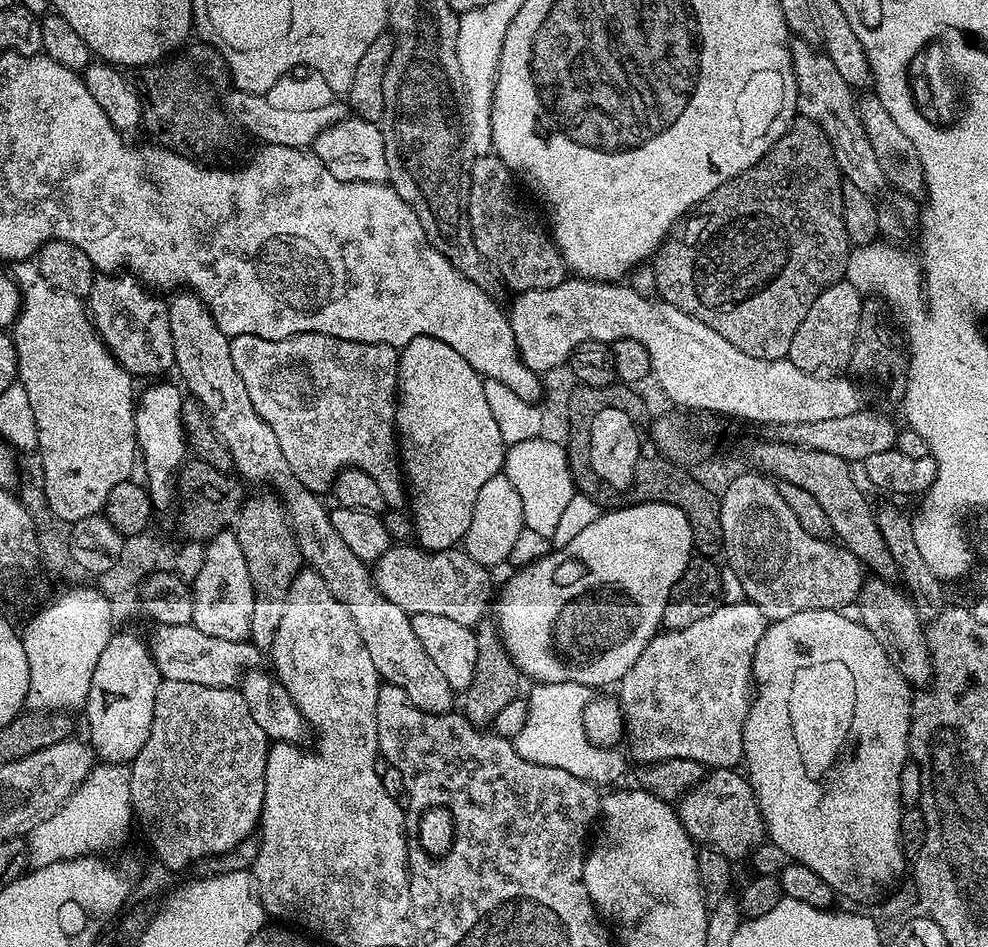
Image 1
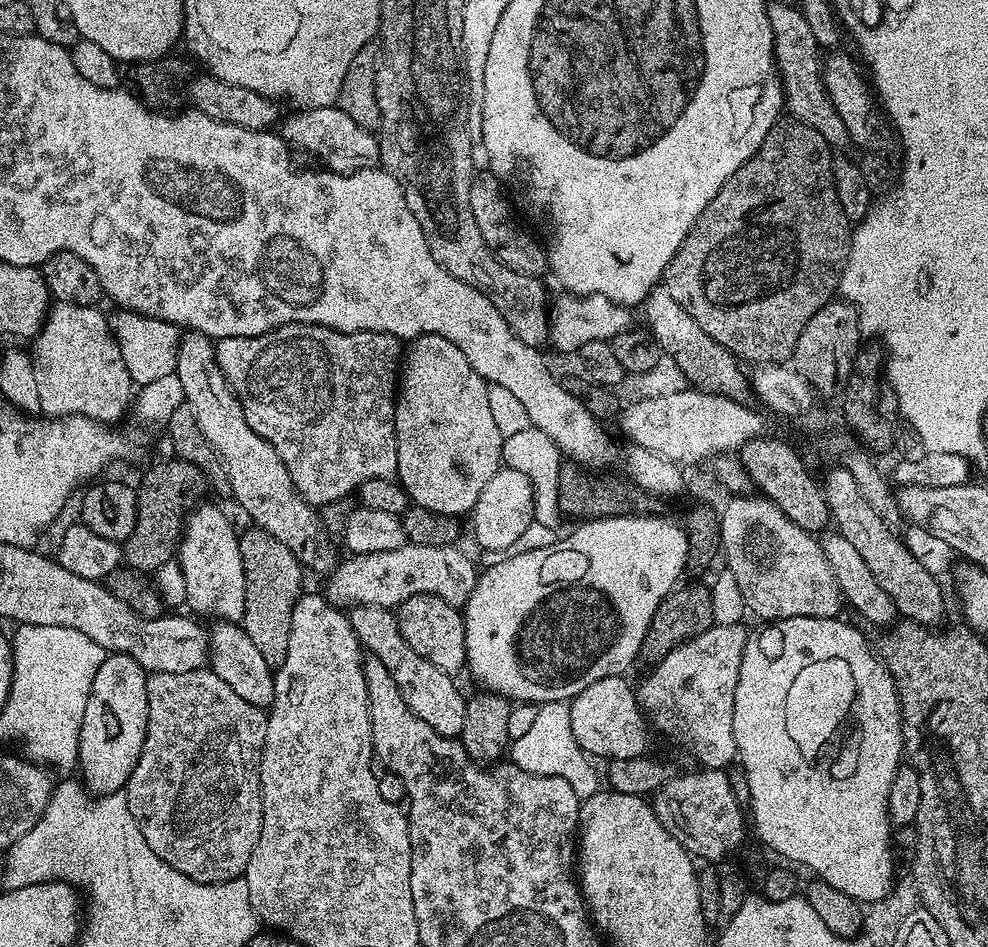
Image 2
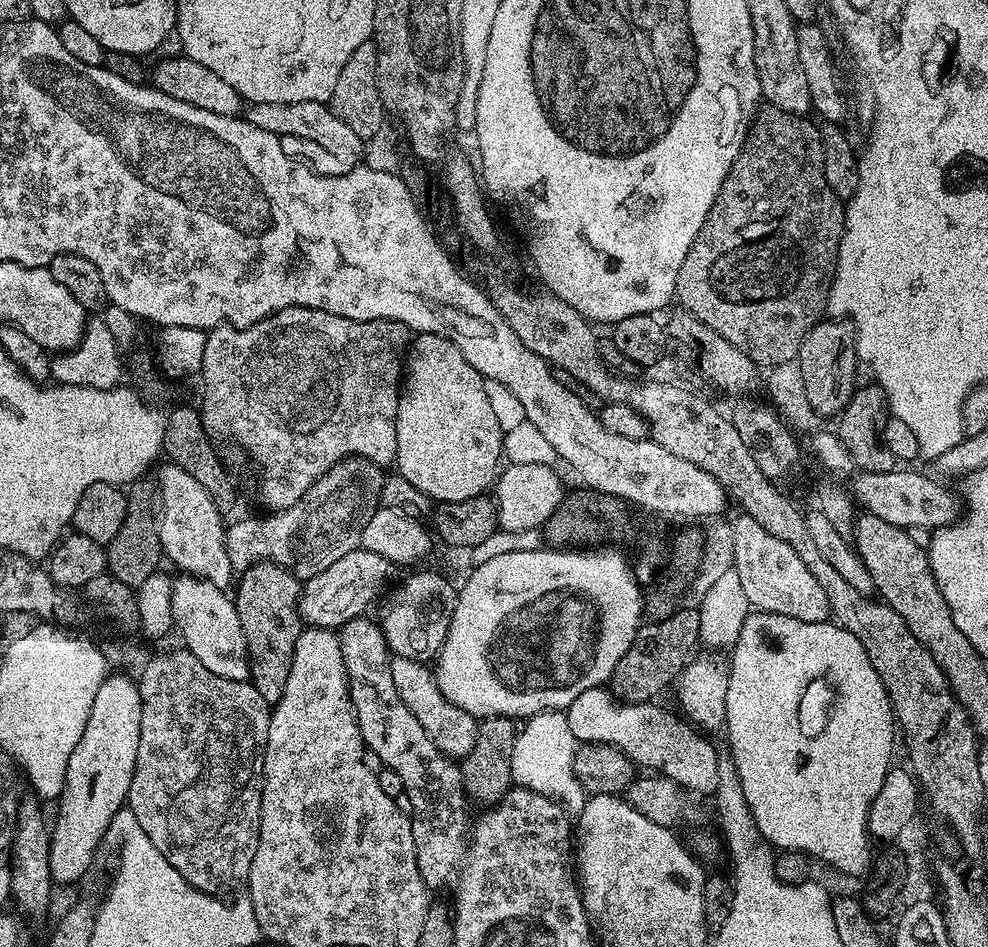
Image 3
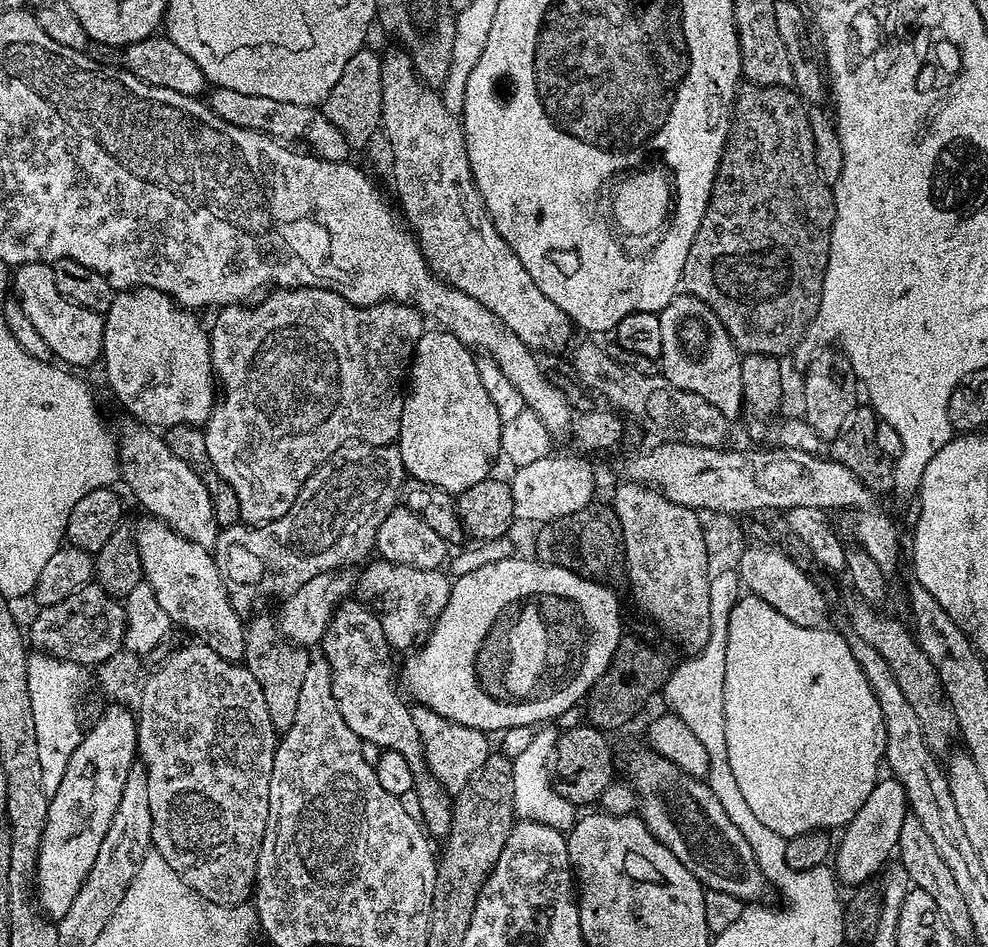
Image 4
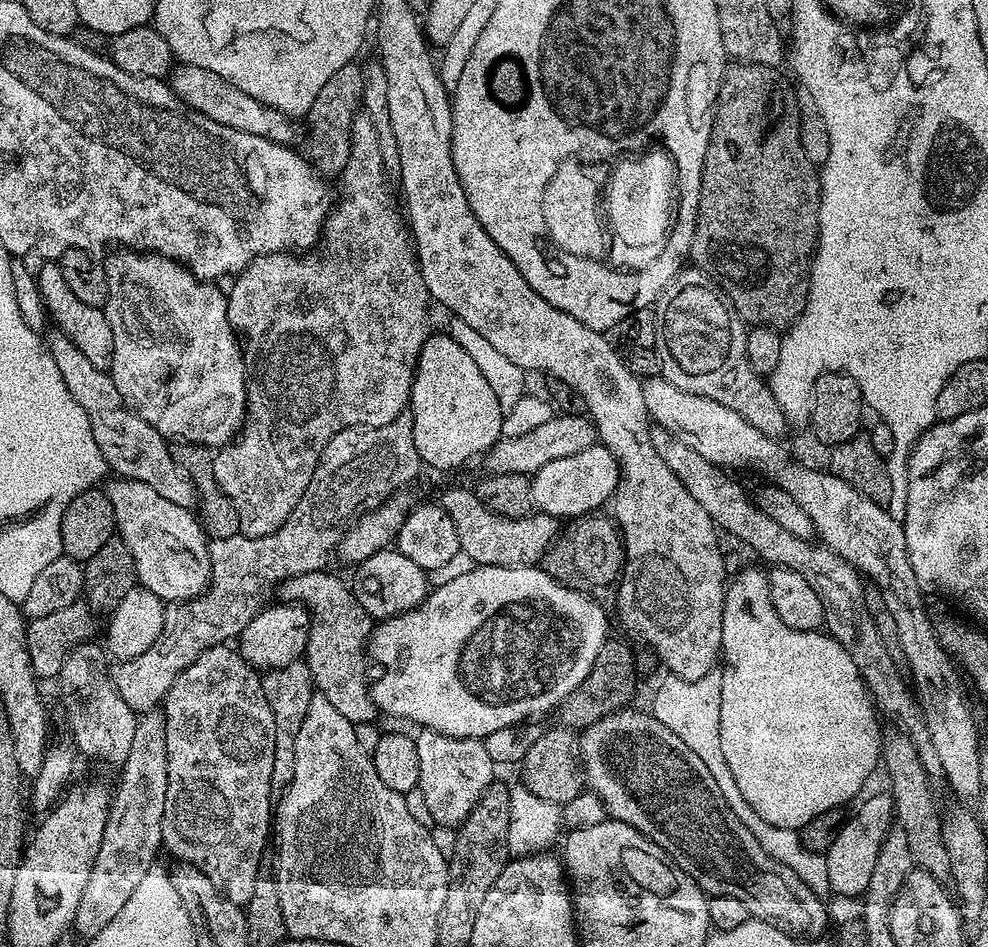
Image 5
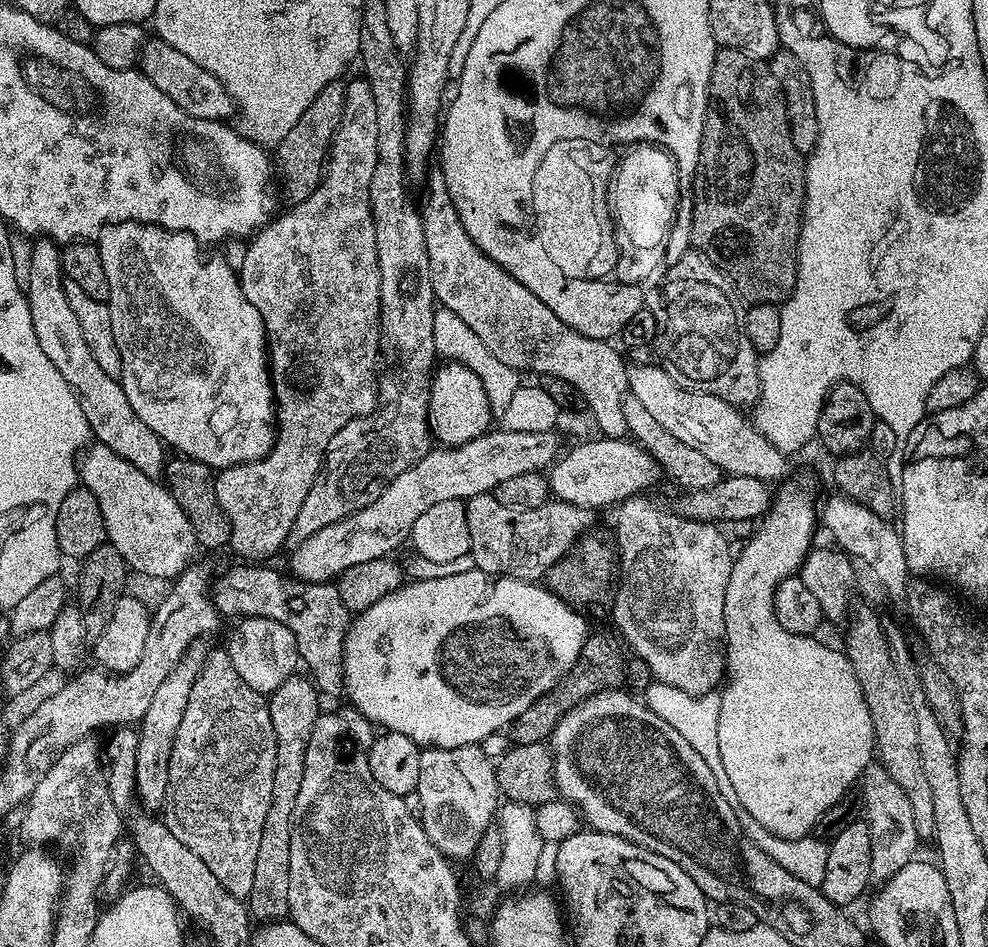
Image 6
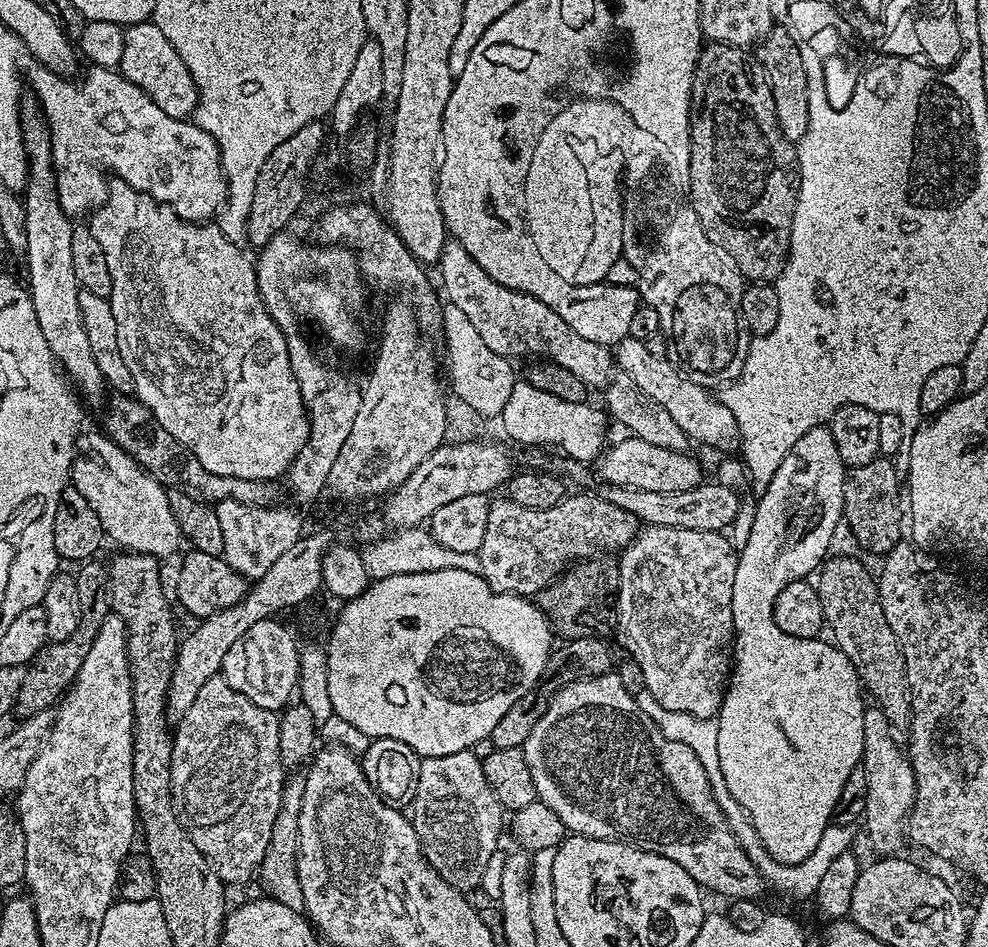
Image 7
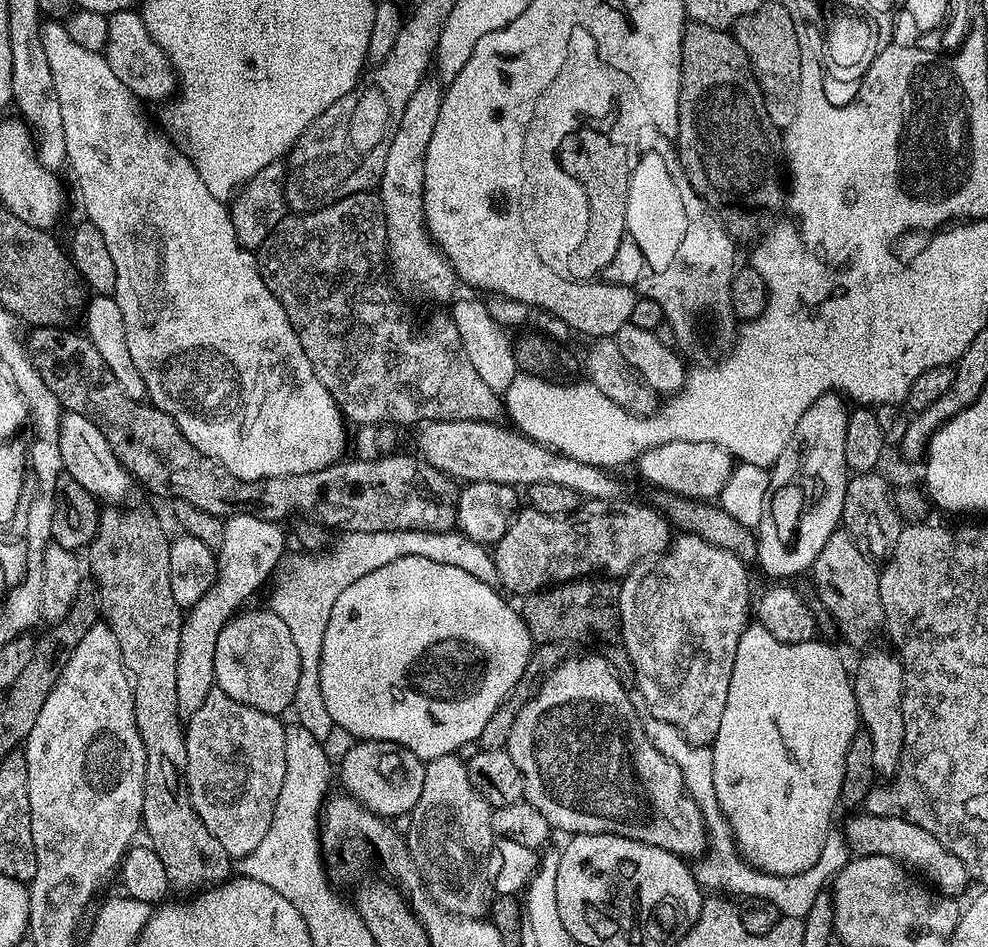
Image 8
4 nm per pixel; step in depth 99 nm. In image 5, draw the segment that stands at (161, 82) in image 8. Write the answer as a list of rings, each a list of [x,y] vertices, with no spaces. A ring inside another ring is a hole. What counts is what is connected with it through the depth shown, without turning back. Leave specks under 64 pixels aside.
[[[177,63],[170,73],[170,87],[183,104],[190,106],[198,114],[206,114],[206,118],[214,118],[214,122],[222,122],[234,130],[242,130],[242,134],[261,136],[275,144],[292,146],[297,143],[297,121],[293,117],[258,102],[258,98],[250,98],[250,94],[238,90],[238,86],[230,86],[226,78],[218,78],[218,74],[202,66]]]

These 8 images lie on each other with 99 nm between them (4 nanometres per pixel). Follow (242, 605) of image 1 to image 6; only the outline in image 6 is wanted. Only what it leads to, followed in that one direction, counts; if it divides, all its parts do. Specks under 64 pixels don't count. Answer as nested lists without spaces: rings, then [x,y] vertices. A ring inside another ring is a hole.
[[[47,238],[37,239],[30,254],[30,274],[26,281],[26,295],[30,306],[30,318],[34,322],[34,334],[38,334],[38,346],[42,346],[46,358],[54,362],[54,370],[58,370],[58,374],[66,378],[66,386],[70,386],[70,390],[78,398],[78,406],[82,406],[82,414],[86,414],[89,433],[99,443],[114,450],[118,458],[126,458],[130,466],[142,470],[142,474],[153,478],[159,477],[166,463],[166,455],[164,456],[166,445],[158,438],[158,434],[154,434],[154,430],[150,430],[150,426],[146,426],[146,422],[142,422],[142,418],[138,418],[138,414],[134,414],[134,406],[130,406],[119,379],[106,374],[106,370],[102,370],[102,366],[94,362],[94,354],[90,354],[90,346],[86,346],[86,338],[82,338],[82,326],[78,326],[78,318],[74,310],[70,310],[70,302],[66,302],[65,279],[62,252],[56,241]]]

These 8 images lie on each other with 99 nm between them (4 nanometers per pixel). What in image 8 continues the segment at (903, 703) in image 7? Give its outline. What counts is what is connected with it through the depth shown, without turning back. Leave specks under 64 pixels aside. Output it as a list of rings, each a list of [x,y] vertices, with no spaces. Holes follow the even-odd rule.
[[[837,530],[830,534],[830,538],[826,538],[822,554],[818,554],[810,569],[811,576],[821,602],[836,619],[845,642],[853,644],[859,650],[867,649],[873,643],[871,640],[875,638],[876,631],[880,632],[885,627],[882,601],[879,598],[880,573],[877,565],[856,545],[853,536]]]

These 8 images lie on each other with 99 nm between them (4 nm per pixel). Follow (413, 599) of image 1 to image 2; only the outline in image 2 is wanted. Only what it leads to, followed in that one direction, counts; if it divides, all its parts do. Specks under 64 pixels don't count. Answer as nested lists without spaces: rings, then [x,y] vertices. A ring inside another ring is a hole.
[[[406,543],[398,550],[382,550],[378,554],[349,555],[347,557],[349,560],[341,559],[334,574],[327,577],[329,580],[326,599],[341,610],[351,610],[357,606],[396,610],[410,598],[425,592],[442,598],[442,602],[450,602],[450,606],[463,609],[476,585],[478,568],[474,560],[472,565],[471,558],[466,553],[459,552],[457,548],[449,545],[428,546]]]

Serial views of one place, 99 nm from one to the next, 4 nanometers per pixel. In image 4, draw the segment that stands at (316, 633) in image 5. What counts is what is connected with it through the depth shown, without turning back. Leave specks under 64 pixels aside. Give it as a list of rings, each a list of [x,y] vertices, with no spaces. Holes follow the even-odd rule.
[[[359,599],[344,600],[337,604],[336,612],[326,626],[326,634],[318,648],[324,651],[321,652],[323,659],[332,668],[334,698],[346,726],[350,726],[350,730],[354,730],[354,734],[365,745],[377,744],[377,749],[397,752],[406,758],[406,762],[410,762],[410,770],[416,779],[414,797],[420,807],[418,816],[422,827],[429,837],[447,837],[452,821],[453,797],[441,788],[440,783],[428,771],[411,707],[407,703],[404,705],[405,697],[398,691],[397,681],[396,684],[392,681],[394,649],[386,634],[382,634],[382,622],[378,622],[372,609]]]

